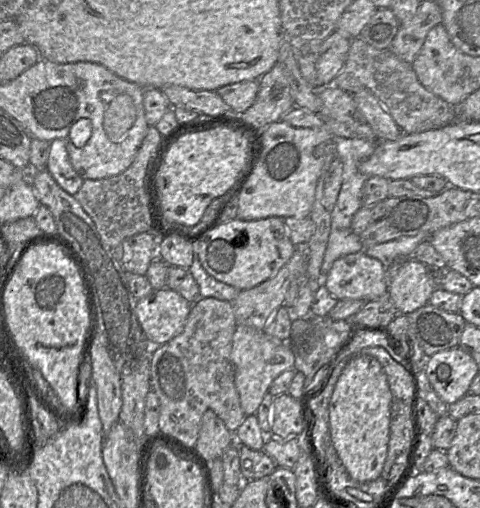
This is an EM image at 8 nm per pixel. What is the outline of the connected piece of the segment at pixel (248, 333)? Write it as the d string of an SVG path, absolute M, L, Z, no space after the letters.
M237 325L233 335L231 360L235 368L235 386L241 407L246 414L255 415L272 382L285 370L294 368L295 356L287 341L280 341L246 325Z

